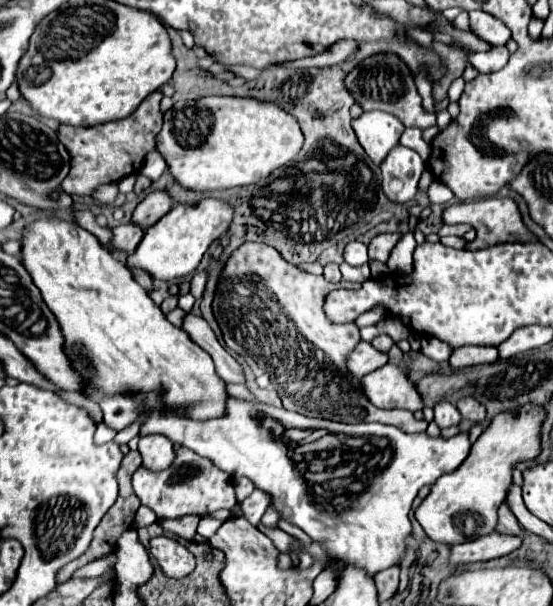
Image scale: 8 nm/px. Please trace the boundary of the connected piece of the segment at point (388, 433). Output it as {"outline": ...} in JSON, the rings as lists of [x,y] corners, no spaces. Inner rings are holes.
{"outline":[[[156,394],[104,398],[100,402],[100,408],[104,412],[104,424],[108,428],[112,428],[112,430],[126,428],[130,422],[134,422],[138,418],[138,404],[144,404],[146,408],[154,408],[152,416],[146,422],[142,422],[142,433],[141,431],[139,432],[139,437],[148,436],[148,434],[164,434],[176,446],[186,446],[186,448],[194,450],[196,454],[208,458],[210,462],[214,462],[214,466],[222,468],[230,476],[248,478],[254,484],[254,488],[258,488],[258,490],[262,490],[262,492],[266,492],[270,496],[270,506],[276,508],[276,512],[278,512],[278,516],[282,520],[286,520],[290,524],[296,524],[308,536],[314,536],[316,540],[324,542],[324,548],[328,550],[328,554],[332,558],[336,558],[340,562],[356,564],[356,566],[364,568],[368,572],[368,576],[374,576],[376,572],[396,564],[402,558],[404,548],[406,548],[404,538],[412,530],[408,514],[410,514],[412,500],[416,498],[418,490],[422,486],[426,486],[426,484],[434,484],[440,478],[440,474],[448,474],[448,472],[456,470],[464,462],[468,452],[470,452],[468,434],[456,434],[456,436],[452,436],[448,440],[430,438],[426,432],[406,434],[400,428],[386,426],[386,424],[368,424],[368,422],[342,424],[342,422],[324,420],[324,418],[308,418],[308,416],[302,416],[298,412],[288,412],[284,408],[274,408],[274,406],[268,406],[268,404],[262,404],[262,402],[244,402],[244,400],[236,400],[236,398],[228,400],[226,416],[212,418],[212,420],[206,420],[206,422],[194,422],[194,420],[178,418],[176,414],[164,414],[160,410],[160,402],[158,402]],[[260,414],[274,418],[276,422],[280,422],[284,426],[284,430],[290,430],[290,428],[298,428],[300,430],[324,429],[332,434],[340,433],[344,434],[344,436],[352,436],[352,438],[362,438],[364,440],[364,456],[366,456],[366,482],[364,482],[364,486],[352,478],[352,466],[348,464],[348,462],[352,462],[352,458],[346,458],[344,464],[338,464],[338,484],[336,486],[332,486],[330,482],[314,482],[312,484],[308,478],[304,478],[304,474],[296,468],[296,464],[288,456],[286,444],[282,440],[274,438],[274,434],[268,428],[262,426],[264,418]]]}

